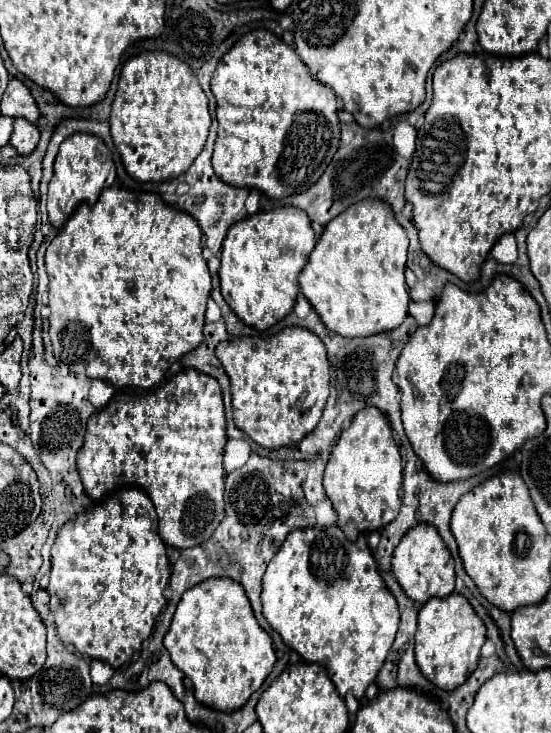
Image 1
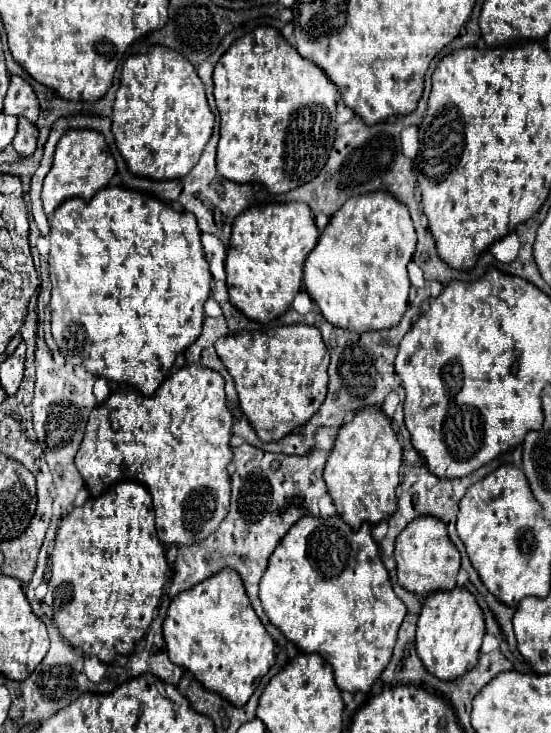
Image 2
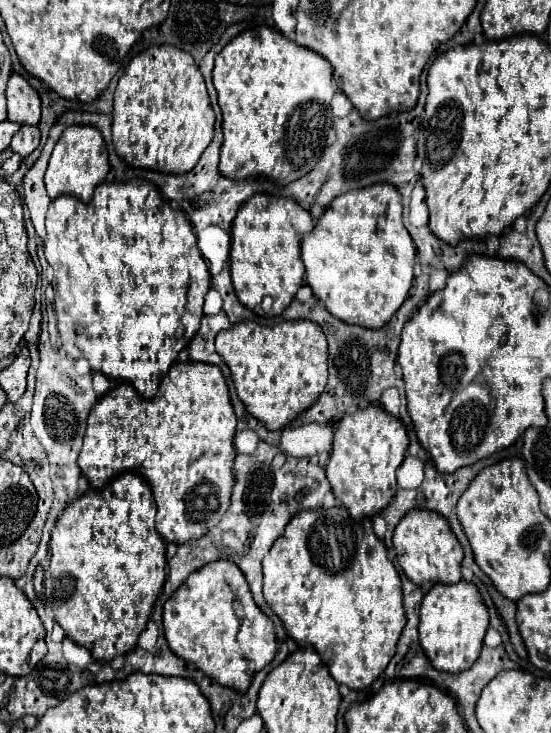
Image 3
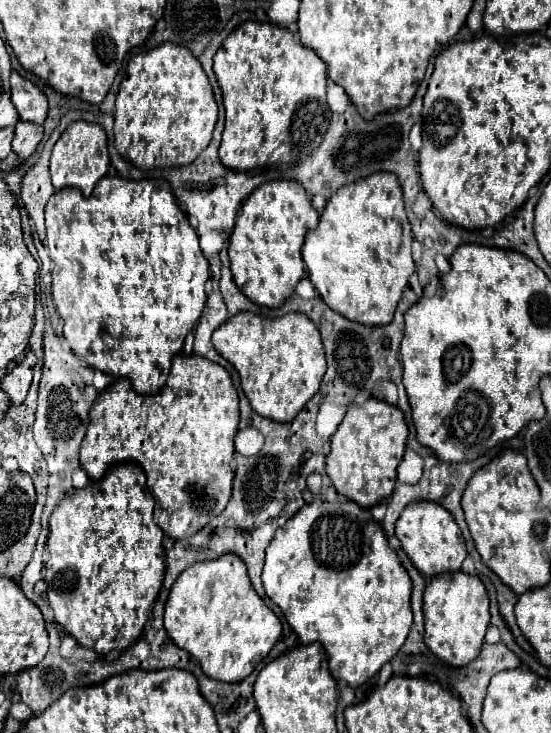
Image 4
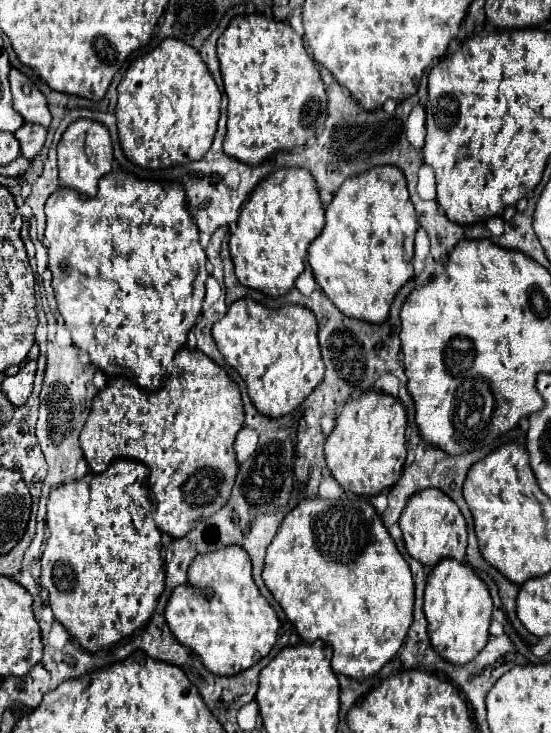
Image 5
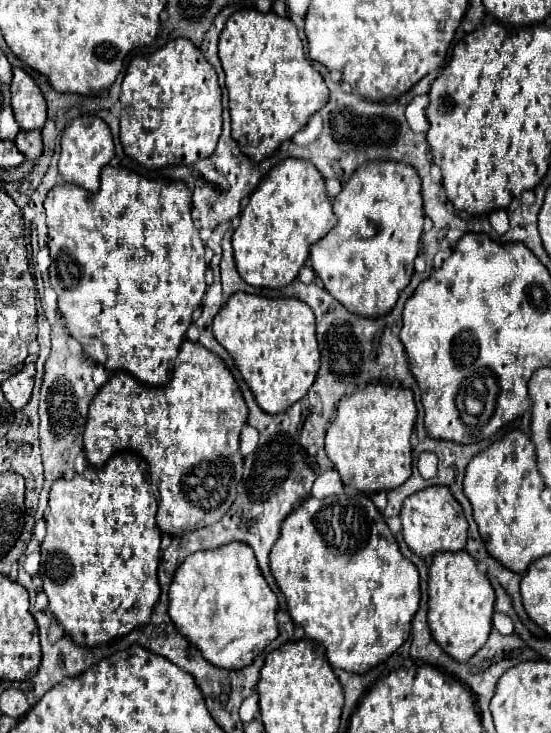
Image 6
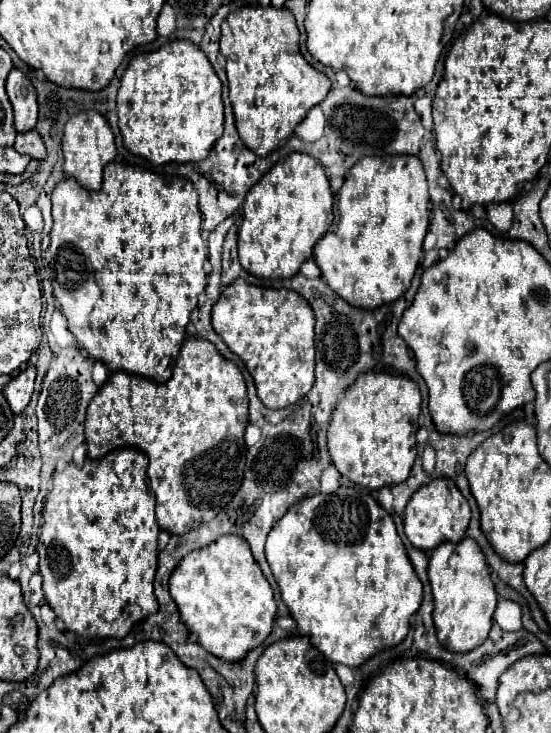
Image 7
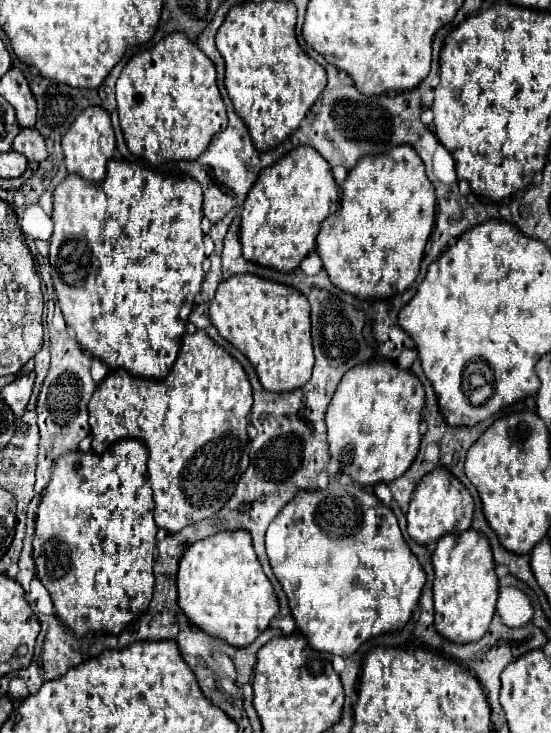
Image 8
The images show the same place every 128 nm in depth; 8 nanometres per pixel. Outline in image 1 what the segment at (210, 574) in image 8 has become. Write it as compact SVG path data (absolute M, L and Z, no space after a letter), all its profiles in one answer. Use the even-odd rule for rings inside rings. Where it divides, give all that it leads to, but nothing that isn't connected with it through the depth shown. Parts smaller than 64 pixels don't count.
M210 578L184 592L176 608L170 632L164 636L164 646L170 652L172 664L192 680L196 700L208 708L216 708L222 712L240 710L248 702L252 692L262 686L276 662L272 638L256 622L242 586L230 578Z

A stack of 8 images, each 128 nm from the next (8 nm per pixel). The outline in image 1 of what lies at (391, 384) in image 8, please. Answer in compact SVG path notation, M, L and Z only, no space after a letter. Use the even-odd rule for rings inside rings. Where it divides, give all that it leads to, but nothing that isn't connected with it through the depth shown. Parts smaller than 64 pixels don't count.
M364 408L358 412L350 428L340 434L326 466L324 488L338 514L336 526L348 540L356 540L358 534L376 532L396 518L402 488L400 450L386 416L378 408Z

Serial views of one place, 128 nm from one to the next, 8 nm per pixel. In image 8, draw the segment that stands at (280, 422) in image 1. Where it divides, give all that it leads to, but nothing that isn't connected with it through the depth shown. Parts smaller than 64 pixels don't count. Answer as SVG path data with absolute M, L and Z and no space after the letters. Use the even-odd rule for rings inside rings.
M254 274L232 276L220 282L216 296L210 302L210 320L220 336L252 362L264 390L282 394L298 390L310 380L314 366L310 304L296 288Z

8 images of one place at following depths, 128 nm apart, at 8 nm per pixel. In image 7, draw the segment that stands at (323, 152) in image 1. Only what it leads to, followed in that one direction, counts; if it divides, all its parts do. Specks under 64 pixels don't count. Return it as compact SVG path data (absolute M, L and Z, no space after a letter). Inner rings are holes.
M246 6L228 14L228 18L222 24L220 54L226 58L226 74L230 82L230 102L234 108L236 130L242 142L246 144L246 148L252 148L256 156L268 156L272 150L278 148L282 140L290 138L294 134L294 128L308 114L308 110L320 104L330 90L328 76L312 68L306 62L306 58L300 54L298 28L296 28L292 12L286 8Z

